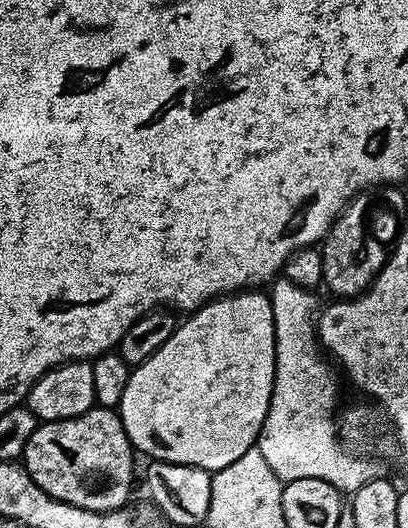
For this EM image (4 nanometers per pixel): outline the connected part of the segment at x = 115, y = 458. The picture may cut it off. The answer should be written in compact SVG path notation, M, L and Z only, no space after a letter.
M94 406L78 417L36 426L26 441L22 466L47 495L66 505L87 511L119 511L132 495L135 457L119 410Z

